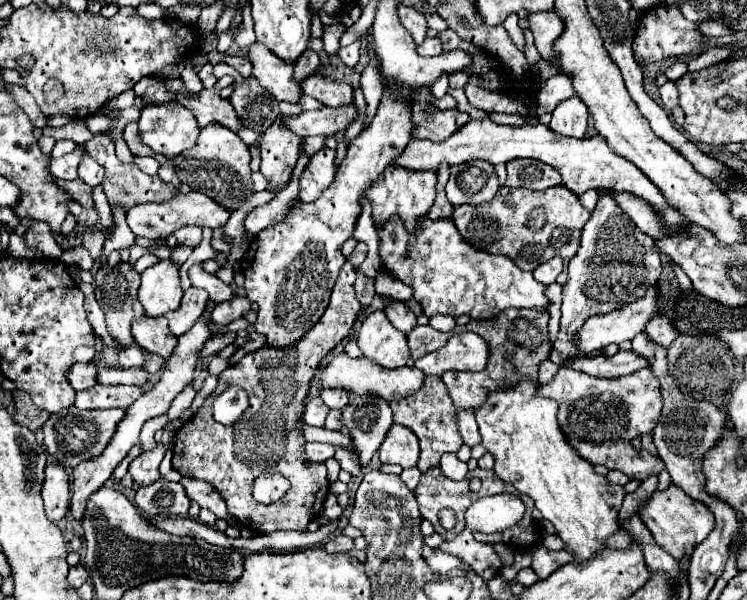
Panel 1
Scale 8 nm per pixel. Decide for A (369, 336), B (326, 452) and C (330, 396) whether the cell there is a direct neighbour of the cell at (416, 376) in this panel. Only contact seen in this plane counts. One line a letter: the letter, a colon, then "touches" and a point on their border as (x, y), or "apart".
A: touches (380, 364)
B: apart
C: touches (335, 387)

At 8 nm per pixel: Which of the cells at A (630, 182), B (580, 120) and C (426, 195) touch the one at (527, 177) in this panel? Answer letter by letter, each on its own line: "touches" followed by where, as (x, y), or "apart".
A: touches (542, 162)
B: apart
C: apart

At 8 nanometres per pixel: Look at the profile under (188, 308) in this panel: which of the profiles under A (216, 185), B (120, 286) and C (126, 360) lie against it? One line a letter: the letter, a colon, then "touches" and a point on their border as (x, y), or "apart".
A: apart
B: apart
C: apart

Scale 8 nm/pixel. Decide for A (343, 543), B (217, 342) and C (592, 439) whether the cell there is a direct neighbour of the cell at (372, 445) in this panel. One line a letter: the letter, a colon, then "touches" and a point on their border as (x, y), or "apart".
A: apart
B: apart
C: apart

